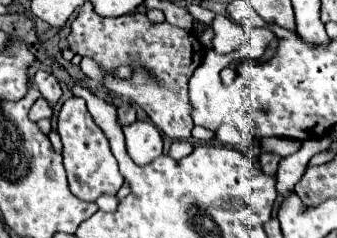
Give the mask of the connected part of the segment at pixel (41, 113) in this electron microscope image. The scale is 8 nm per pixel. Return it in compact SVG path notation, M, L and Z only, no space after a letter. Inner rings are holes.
M37 99L29 111L29 119L39 121L43 117L51 117L51 105L45 99Z

